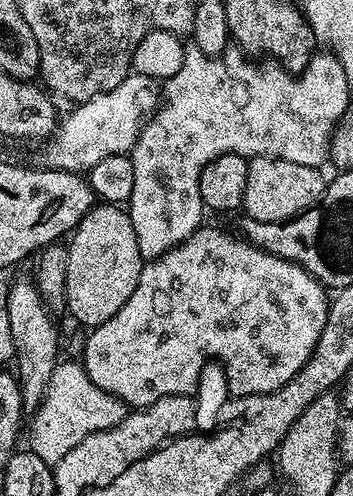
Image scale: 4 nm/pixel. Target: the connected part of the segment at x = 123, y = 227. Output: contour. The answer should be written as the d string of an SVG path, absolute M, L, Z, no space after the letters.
M96 203L70 234L67 247L67 308L81 324L94 327L113 319L139 282L145 259L126 208Z

